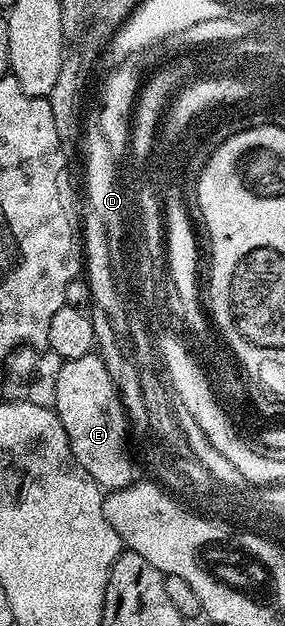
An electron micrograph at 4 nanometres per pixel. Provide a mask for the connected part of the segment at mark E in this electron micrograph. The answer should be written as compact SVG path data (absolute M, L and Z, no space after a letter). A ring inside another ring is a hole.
M89 354L82 358L63 361L59 365L60 369L55 369L56 389L54 398L56 399L55 414L62 422L66 430L66 438L70 442L70 450L74 458L94 478L99 482L101 489L115 490L128 484L128 461L123 453L123 420L120 416L120 407L116 403L116 395L120 389L117 388L110 376L110 371L106 368L106 362L100 354Z

